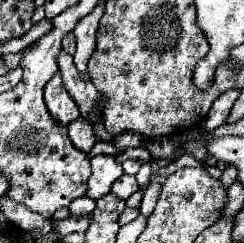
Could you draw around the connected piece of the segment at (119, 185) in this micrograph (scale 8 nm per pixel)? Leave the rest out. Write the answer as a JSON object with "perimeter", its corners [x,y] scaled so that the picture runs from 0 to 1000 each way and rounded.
{"perimeter":[[[512,712],[463,753],[463,778],[455,778],[455,794],[496,819],[529,819],[553,786],[570,786],[553,720],[512,720]]]}

